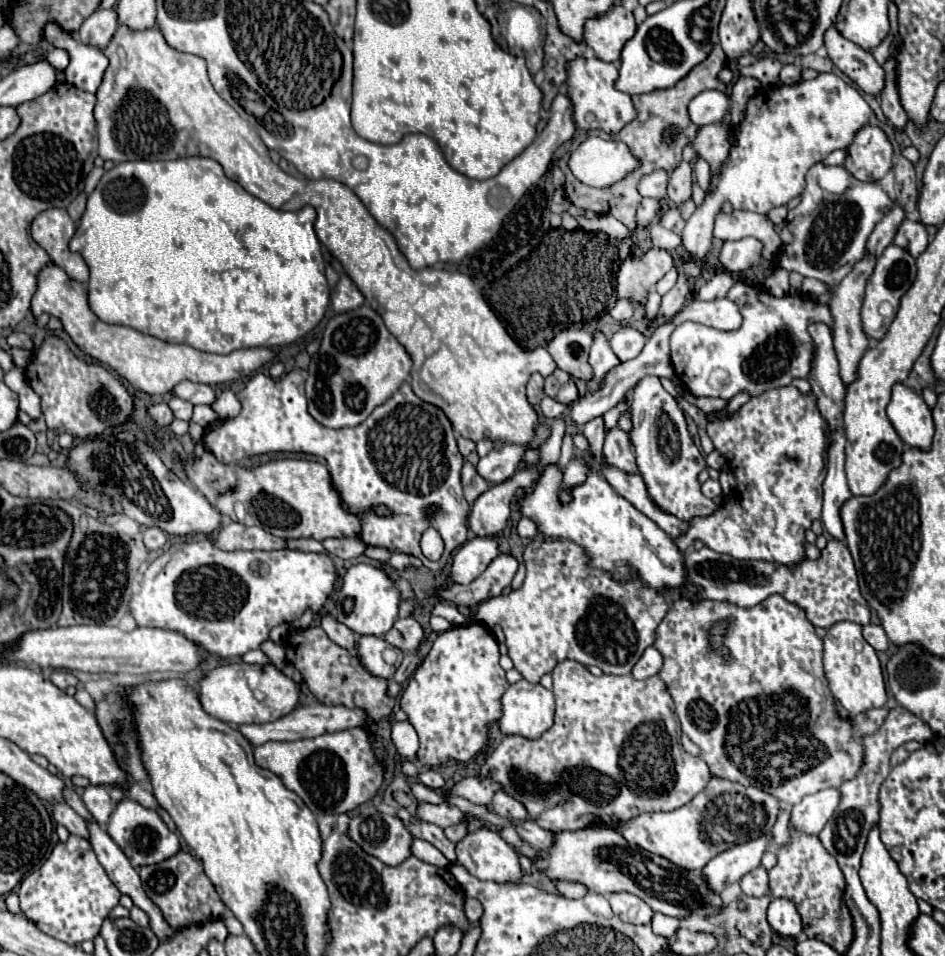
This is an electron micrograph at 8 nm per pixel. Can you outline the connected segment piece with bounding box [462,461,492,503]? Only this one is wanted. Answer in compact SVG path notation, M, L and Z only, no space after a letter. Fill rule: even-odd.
M464 461L464 467L462 467L462 487L464 487L466 501L472 503L472 501L476 501L476 497L480 497L480 493L488 491L492 487L492 483L484 481L484 477L480 477L476 473L476 467L472 463Z

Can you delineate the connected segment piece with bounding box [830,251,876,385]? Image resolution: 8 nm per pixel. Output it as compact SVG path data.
M866 251L864 257L860 261L856 261L852 271L836 287L834 297L830 301L830 311L832 311L832 317L834 317L834 349L836 349L836 355L840 359L840 377L844 381L844 385L850 385L852 381L856 381L860 357L868 349L868 339L862 331L862 321L860 321L860 307L862 307L862 299L864 299L864 285L866 285L868 277L872 275L874 265L876 265L876 255Z

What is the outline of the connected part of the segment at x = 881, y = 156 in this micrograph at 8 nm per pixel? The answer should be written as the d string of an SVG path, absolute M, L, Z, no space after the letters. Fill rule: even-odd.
M864 125L846 149L844 167L858 181L880 181L892 169L892 145L884 131Z

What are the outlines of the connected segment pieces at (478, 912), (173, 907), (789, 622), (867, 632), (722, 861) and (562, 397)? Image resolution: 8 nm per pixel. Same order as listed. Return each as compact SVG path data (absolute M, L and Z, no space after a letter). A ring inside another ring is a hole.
M470 897L464 899L464 911L466 911L466 917L468 917L470 923L478 923L480 917L482 917L482 905L480 905L480 901L470 899Z
M180 851L162 863L140 867L138 873L140 873L146 895L162 909L164 919L174 929L184 929L188 925L200 925L204 921L222 919L222 915L228 911L228 907L216 893L214 885L206 877L202 869L202 861L188 851Z
M680 597L672 603L668 615L664 617L664 621L658 625L658 633L656 633L656 643L654 647L662 653L664 657L664 667L662 671L658 673L660 679L666 683L674 703L676 703L676 715L680 719L680 725L682 725L682 731L702 749L702 759L708 763L710 771L714 777L722 777L722 779L728 779L728 781L736 781L736 783L742 783L742 785L752 785L752 787L758 787L766 793L770 793L772 797L776 797L780 803L788 803L788 805L796 805L802 801L804 795L810 795L810 793L816 793L820 789L826 789L826 787L840 787L844 781L852 779L858 769L862 767L862 743L858 739L852 737L852 725L848 723L848 719L840 717L840 713L836 711L826 711L824 703L826 703L826 697L828 695L828 681L824 681L824 669L822 669L822 639L816 635L816 629L814 625L808 621L804 609L800 609L798 605L792 605L790 601L784 601L784 597L768 597L768 601L762 601L760 605L754 605L752 609L740 609L738 605L732 605L732 603L724 603L724 601L708 601L708 599L698 599L698 601L692 601L692 599L686 599L686 597ZM720 621L728 621L728 627L726 627L726 633L724 633L724 641L722 641L722 647L728 649L726 655L722 655L720 651L716 651L712 647L712 639L710 639L710 629L720 623Z
M868 623L868 625L864 625L862 633L864 633L864 639L866 639L876 651L886 651L886 649L888 649L888 637L886 637L886 633L884 633L884 629L882 629L880 625Z
M764 835L764 837L746 841L744 845L736 845L732 849L716 855L704 867L708 885L720 893L724 889L724 885L740 881L740 877L744 877L748 871L752 871L760 865L760 859L770 841L772 841L772 835Z
M570 379L566 385L560 387L560 391L558 391L558 395L556 395L556 401L568 405L568 403L574 403L576 399L578 399L578 387L576 387L576 383Z

